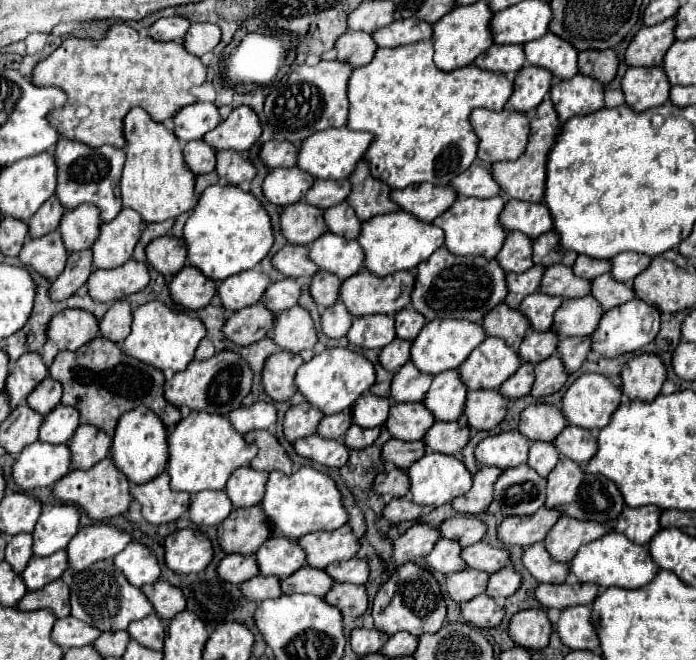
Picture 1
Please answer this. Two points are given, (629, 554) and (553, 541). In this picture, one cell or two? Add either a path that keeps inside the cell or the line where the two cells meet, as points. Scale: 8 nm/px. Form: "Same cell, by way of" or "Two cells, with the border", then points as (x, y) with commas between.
Two cells, with the border (570, 563), (584, 544), (588, 545), (604, 537), (608, 532)

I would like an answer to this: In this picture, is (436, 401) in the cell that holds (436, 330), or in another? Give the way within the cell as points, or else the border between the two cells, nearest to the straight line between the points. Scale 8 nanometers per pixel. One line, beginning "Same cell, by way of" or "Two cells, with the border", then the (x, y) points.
Two cells, with the border (433, 376), (437, 376), (439, 373), (448, 372), (449, 369), (453, 370), (459, 368)

